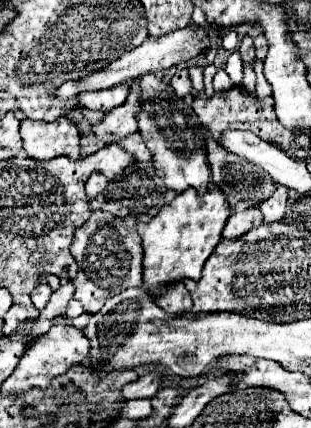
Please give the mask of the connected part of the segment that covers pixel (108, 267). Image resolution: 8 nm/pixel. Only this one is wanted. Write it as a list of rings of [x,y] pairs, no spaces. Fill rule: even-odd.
[[[95,209],[91,217],[75,231],[73,243],[71,243],[71,255],[75,257],[79,265],[79,273],[73,279],[75,285],[75,299],[83,303],[83,309],[89,313],[97,313],[103,303],[129,289],[129,287],[139,287],[143,283],[143,245],[141,237],[137,235],[135,223],[137,215],[129,217],[113,217],[109,221],[109,215],[101,209]]]

